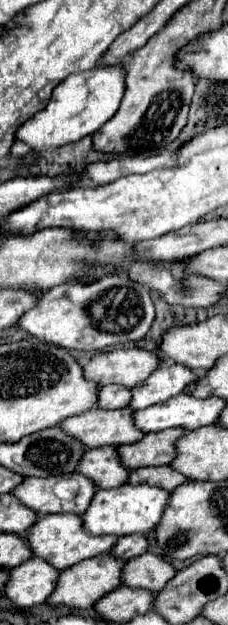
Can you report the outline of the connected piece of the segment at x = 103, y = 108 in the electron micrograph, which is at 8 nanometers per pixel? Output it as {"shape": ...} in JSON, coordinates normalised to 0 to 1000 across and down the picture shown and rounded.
{"shape":[[[417,106],[408,112],[320,118],[285,125],[241,144],[215,160],[215,166],[162,179],[145,189],[127,189],[75,211],[75,224],[118,227],[145,240],[189,237],[259,237],[303,227],[355,224],[408,211],[425,211],[469,192],[487,192],[531,166],[548,147],[548,112],[531,109],[443,109]]]}

